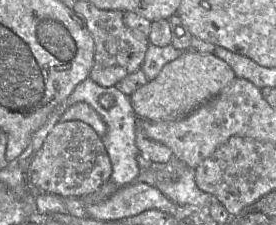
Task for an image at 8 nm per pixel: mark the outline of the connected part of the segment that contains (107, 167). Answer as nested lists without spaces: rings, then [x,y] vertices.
[[[58,122],[35,154],[25,175],[31,191],[62,197],[82,197],[96,192],[110,179],[112,164],[102,138],[88,124]]]

